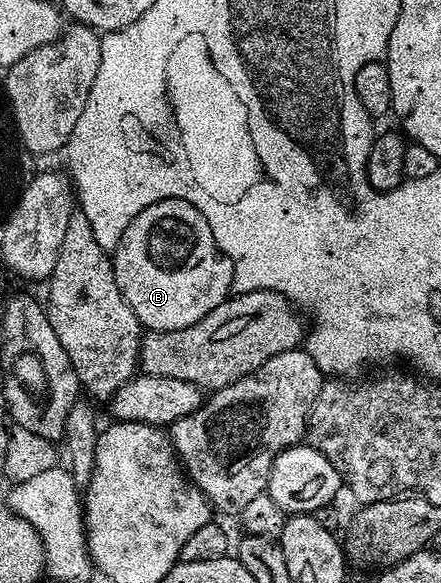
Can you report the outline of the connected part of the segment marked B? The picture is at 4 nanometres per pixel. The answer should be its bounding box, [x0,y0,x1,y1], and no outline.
[111,199,233,333]

